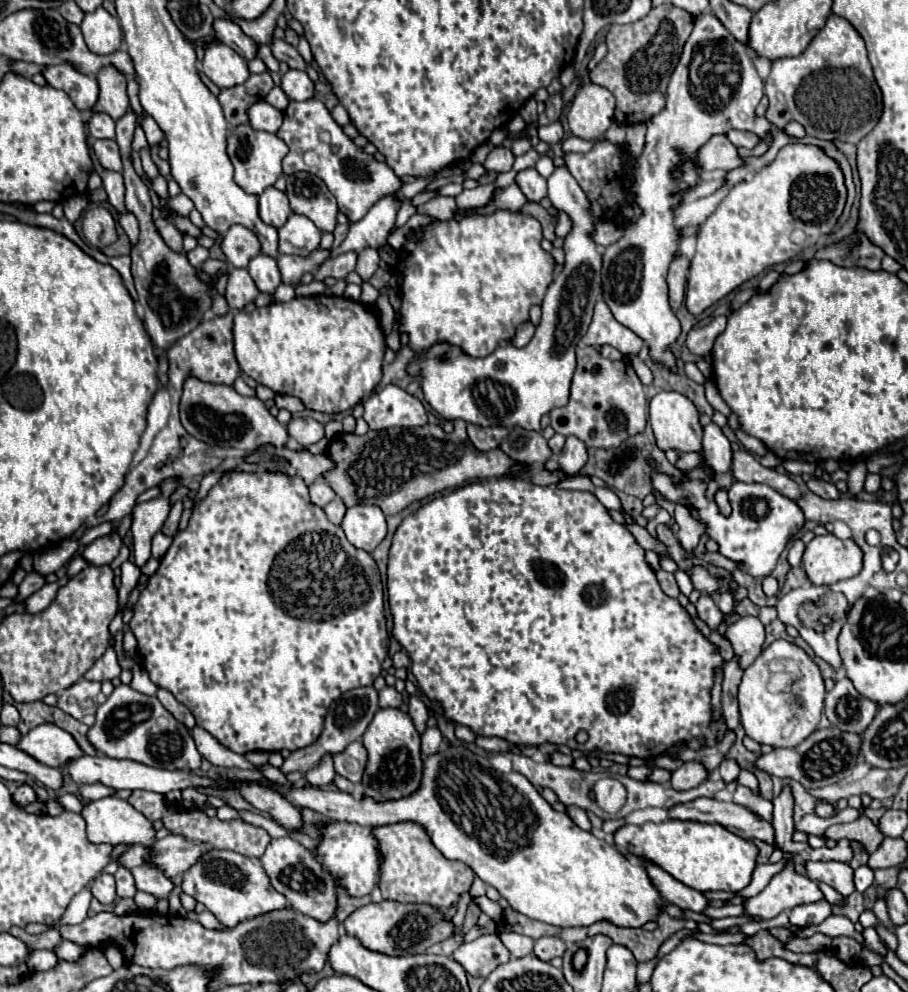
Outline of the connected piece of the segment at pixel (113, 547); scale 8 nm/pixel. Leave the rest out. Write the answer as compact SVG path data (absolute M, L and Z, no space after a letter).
M113 531L111 535L105 535L105 537L99 537L95 539L93 543L89 543L81 557L89 563L89 565L95 565L95 567L101 567L101 565L109 565L117 555L119 555L119 549L121 549L121 537L117 535L117 531Z

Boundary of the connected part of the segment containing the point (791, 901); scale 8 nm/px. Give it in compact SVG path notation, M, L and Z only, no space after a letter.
M789 863L787 869L777 873L759 895L745 901L745 911L761 919L773 919L783 911L823 899L825 895L821 893L819 885L805 875L797 875Z

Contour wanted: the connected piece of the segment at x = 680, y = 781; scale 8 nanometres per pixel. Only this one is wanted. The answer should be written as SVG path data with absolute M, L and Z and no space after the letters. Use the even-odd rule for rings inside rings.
M689 761L673 771L671 787L679 789L679 791L693 789L693 787L701 785L703 781L707 781L707 777L709 777L709 773L701 761Z

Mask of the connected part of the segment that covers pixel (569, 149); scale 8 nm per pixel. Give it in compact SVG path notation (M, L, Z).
M567 137L567 139L563 139L561 141L561 147L563 147L563 153L567 155L567 153L587 153L591 147L593 147L593 143L591 141L583 141L583 139L579 139L579 137Z

